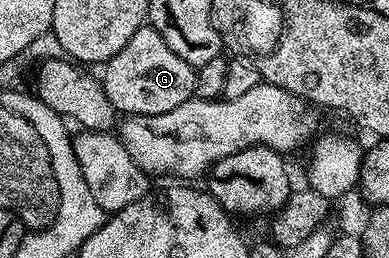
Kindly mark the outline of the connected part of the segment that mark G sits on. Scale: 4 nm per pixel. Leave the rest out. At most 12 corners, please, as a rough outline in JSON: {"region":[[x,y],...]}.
{"region":[[148,25],[104,64],[125,117],[194,98],[195,68]]}

